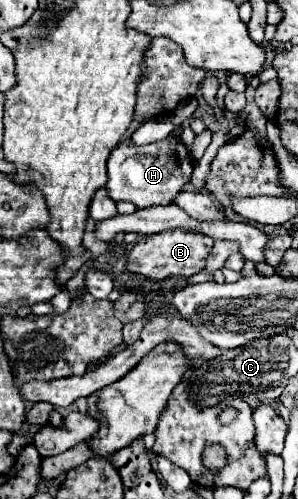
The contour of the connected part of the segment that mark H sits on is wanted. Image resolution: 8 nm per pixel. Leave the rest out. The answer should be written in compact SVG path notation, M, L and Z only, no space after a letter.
M167 137L153 145L141 147L125 139L117 147L111 151L107 161L109 181L105 185L109 197L115 201L131 201L139 209L151 205L169 205L193 173L193 159L185 145L175 137Z

